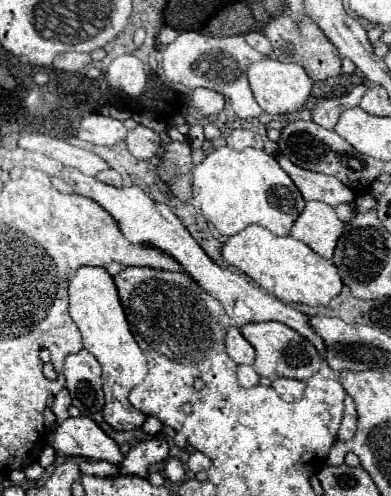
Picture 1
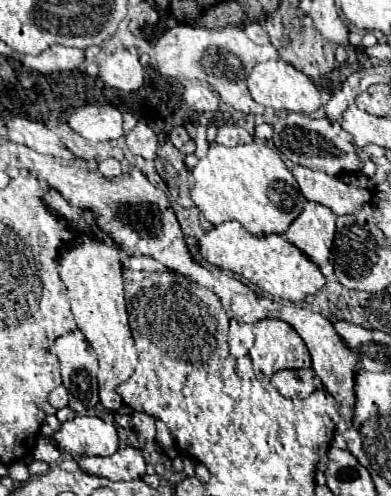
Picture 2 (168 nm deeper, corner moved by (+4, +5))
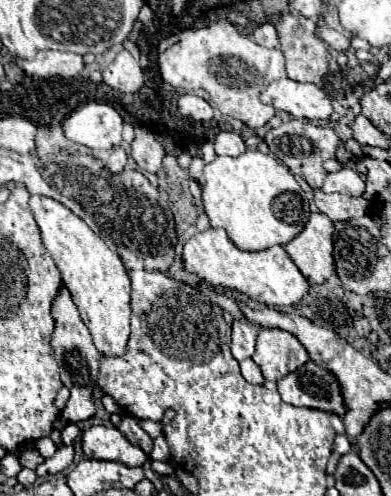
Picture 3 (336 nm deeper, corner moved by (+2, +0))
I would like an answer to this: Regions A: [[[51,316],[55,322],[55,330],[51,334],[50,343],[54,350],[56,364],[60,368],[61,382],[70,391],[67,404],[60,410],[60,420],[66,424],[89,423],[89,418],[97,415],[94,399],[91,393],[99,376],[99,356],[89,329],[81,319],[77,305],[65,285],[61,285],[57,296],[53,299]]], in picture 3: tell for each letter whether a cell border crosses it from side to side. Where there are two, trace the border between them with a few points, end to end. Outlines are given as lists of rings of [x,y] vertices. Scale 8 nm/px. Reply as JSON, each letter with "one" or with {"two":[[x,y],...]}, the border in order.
{"A":"one"}

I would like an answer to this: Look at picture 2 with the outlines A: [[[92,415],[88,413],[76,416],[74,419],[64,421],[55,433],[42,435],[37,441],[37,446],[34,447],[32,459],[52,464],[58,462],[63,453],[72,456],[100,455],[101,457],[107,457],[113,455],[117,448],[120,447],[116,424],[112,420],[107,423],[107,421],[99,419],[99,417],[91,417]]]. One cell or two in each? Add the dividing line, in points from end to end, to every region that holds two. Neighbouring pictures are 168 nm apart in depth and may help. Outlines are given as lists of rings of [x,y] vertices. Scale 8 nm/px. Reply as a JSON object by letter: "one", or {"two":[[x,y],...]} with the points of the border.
{"A":"one"}

